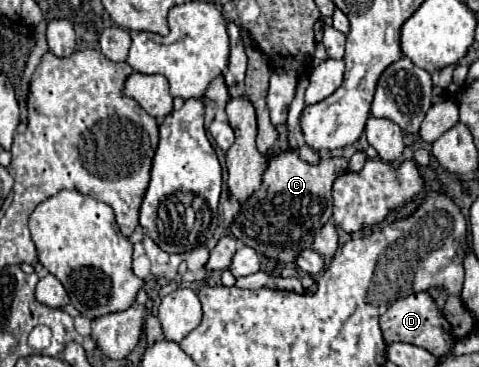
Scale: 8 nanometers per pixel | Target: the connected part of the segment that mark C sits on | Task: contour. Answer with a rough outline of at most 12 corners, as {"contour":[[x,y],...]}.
{"contour":[[287,148],[231,232],[291,262],[331,220],[343,156],[319,164]]}

